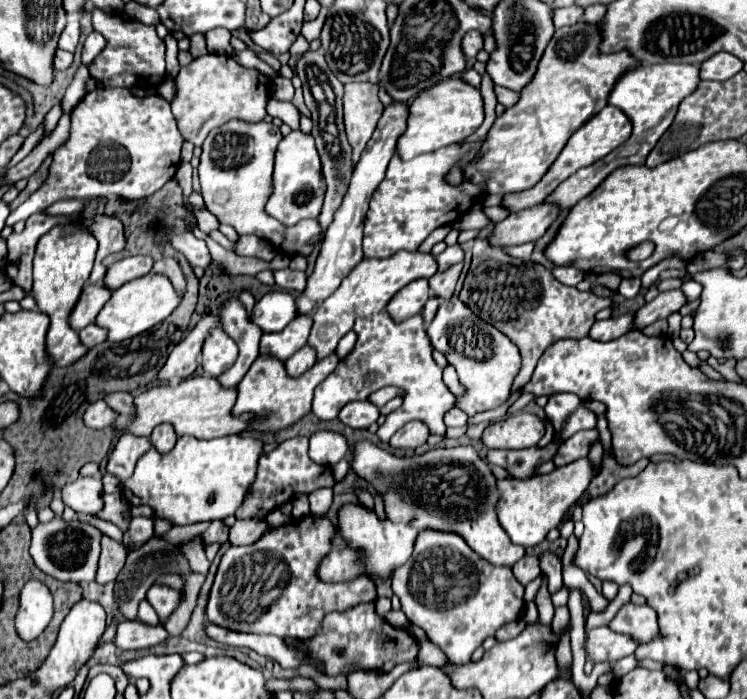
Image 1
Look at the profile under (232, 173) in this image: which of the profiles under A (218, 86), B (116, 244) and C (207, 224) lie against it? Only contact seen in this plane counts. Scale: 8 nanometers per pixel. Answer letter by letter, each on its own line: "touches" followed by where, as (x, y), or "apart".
A: touches (229, 121)
B: apart
C: touches (213, 214)

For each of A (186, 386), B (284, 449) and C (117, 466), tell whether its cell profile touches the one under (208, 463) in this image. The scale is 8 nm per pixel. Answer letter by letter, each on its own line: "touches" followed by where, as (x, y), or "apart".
A: touches (213, 437)
B: touches (250, 484)
C: touches (136, 464)

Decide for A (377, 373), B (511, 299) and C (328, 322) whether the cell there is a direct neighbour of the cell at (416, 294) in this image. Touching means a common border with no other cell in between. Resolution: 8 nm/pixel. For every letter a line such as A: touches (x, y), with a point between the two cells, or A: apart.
A: touches (400, 320)
B: apart
C: touches (403, 287)

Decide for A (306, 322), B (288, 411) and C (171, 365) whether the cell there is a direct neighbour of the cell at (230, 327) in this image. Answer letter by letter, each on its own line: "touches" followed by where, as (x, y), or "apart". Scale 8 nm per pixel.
A: touches (259, 343)
B: touches (248, 369)
C: touches (220, 319)

